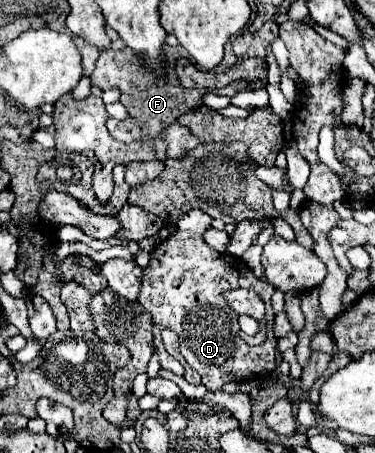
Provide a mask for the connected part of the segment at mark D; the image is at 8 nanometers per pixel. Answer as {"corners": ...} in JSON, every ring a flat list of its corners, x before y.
{"corners":[[191,209,177,219,177,233,173,233,165,241,161,241,161,245,151,253,151,263,143,271,143,287,141,287,137,301,153,315,153,325,159,325,159,331,163,329,163,325,167,325,167,309,171,309,171,305,175,305,175,333,179,335,179,341,181,341,181,355,201,375,201,383,207,387,207,391,221,391,221,387,229,381,243,383,243,381,251,381,251,379,261,379,261,377,267,377,277,367,277,355,275,355,277,339,265,339,261,345,247,345,239,335,237,313,227,307,227,303,221,295,225,291,239,289,239,287,255,289,261,295,261,299,265,301,267,317,273,317,275,311,271,309,271,295,275,289,269,283,259,281,251,273,251,269,245,265,243,259,223,255,223,253,217,253,215,249,211,249,203,241,203,233,209,227,211,227,211,217,199,209]]}

